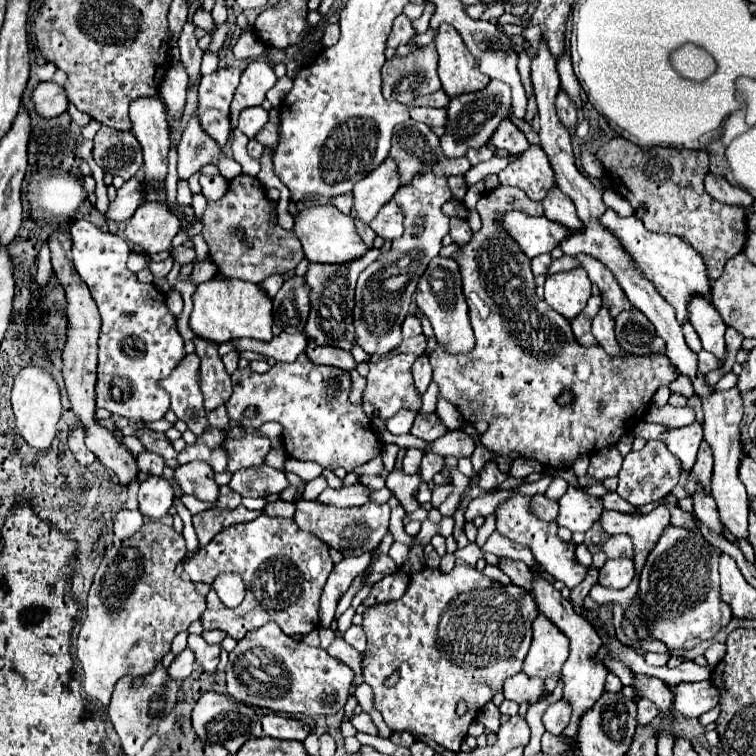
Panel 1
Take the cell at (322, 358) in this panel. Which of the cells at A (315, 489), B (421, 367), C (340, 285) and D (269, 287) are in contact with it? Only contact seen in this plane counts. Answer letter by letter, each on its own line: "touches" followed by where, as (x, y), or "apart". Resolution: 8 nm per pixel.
A: apart
B: apart
C: touches (328, 345)
D: apart

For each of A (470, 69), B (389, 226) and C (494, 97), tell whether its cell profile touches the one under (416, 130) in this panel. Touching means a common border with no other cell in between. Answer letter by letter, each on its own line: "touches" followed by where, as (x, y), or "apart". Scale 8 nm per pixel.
A: apart
B: apart
C: touches (443, 151)

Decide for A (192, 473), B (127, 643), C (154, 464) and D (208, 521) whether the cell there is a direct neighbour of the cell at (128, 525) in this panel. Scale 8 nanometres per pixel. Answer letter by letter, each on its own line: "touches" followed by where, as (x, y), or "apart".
A: apart
B: touches (136, 532)
C: apart
D: apart

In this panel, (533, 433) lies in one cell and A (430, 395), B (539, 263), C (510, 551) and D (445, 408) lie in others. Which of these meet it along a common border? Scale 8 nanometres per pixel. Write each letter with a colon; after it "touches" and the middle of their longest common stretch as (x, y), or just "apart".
A: touches (437, 386)
B: touches (531, 269)
C: apart
D: touches (454, 405)

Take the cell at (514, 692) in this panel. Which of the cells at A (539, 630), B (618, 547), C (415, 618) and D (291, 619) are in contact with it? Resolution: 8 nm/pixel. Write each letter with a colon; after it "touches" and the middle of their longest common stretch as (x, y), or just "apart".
A: touches (532, 676)
B: apart
C: touches (509, 676)
D: apart

